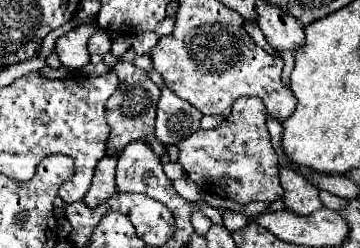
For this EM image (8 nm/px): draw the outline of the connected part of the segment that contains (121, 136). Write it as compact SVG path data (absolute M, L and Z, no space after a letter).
M120 59L114 69L112 69L118 79L120 79L120 85L122 87L128 87L128 89L118 89L106 103L106 115L108 115L108 125L112 127L112 133L110 133L110 139L108 139L108 145L106 145L106 151L108 153L120 153L130 141L136 141L136 139L142 139L146 141L156 155L162 155L164 153L164 145L154 137L154 119L156 119L156 103L158 103L158 97L160 97L160 89L152 83L152 79L148 77L148 73L140 67L136 67L134 63L130 61L124 61Z

